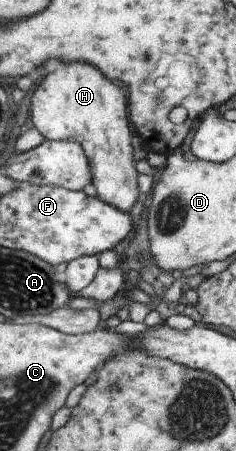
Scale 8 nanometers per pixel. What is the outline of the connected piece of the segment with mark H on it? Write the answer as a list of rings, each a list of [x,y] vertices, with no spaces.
[[[58,62],[47,67],[48,74],[30,98],[28,125],[37,128],[45,140],[78,142],[88,160],[90,184],[94,186],[97,198],[130,214],[132,204],[144,196],[136,184],[124,92],[104,78],[98,68],[86,62],[68,62],[68,66],[66,62]]]

